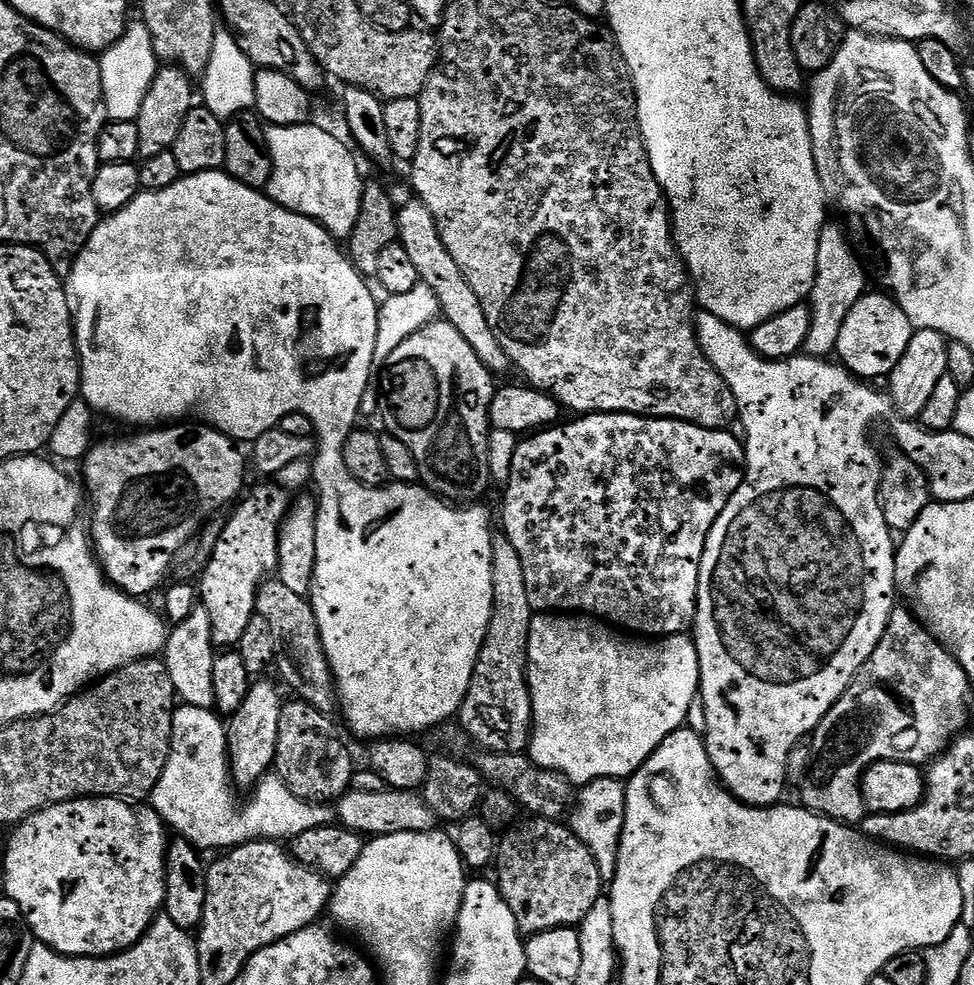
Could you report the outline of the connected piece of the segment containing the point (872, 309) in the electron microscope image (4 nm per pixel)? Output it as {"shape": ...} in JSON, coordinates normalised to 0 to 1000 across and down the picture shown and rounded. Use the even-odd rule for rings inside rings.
{"shape":[[[892,295],[877,311],[877,315],[869,319],[869,327],[864,327],[864,339],[860,339],[858,348],[857,360],[861,369],[876,382],[891,388],[895,388],[898,382],[908,384],[916,379],[918,372],[922,372],[922,363],[930,359],[930,351],[934,351],[938,336],[938,326],[915,299],[905,296]]]}

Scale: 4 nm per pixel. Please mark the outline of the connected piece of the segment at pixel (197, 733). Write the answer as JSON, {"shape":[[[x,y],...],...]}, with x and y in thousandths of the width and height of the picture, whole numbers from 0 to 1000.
{"shape":[[[186,714],[177,724],[177,754],[172,756],[172,773],[166,782],[166,790],[162,790],[154,809],[154,815],[160,819],[161,826],[181,844],[180,848],[184,852],[192,853],[202,863],[210,863],[209,861],[237,863],[245,861],[248,857],[255,857],[258,853],[296,855],[306,847],[314,847],[314,843],[346,836],[347,829],[338,817],[307,812],[292,797],[286,787],[272,788],[262,797],[262,804],[263,808],[257,809],[247,820],[242,817],[243,805],[236,791],[231,732],[218,719],[204,719],[198,715]]]}

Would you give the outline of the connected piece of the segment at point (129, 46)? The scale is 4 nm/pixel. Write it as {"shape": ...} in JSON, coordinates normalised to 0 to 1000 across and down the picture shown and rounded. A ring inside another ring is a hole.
{"shape":[[[146,22],[132,23],[125,39],[108,49],[102,58],[107,92],[107,113],[112,123],[139,122],[146,111],[147,101],[160,79],[162,62],[156,40]]]}

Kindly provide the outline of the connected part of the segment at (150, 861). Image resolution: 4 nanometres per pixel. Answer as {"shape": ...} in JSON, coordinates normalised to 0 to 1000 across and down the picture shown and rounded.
{"shape":[[[95,808],[81,812],[65,812],[63,816],[52,816],[33,825],[11,842],[8,862],[4,865],[4,906],[7,913],[20,920],[34,951],[65,971],[118,971],[136,962],[150,948],[158,931],[168,921],[168,883],[163,872],[152,866],[152,853],[148,850],[148,841],[144,838],[144,828],[137,817],[126,810],[118,808]]]}

